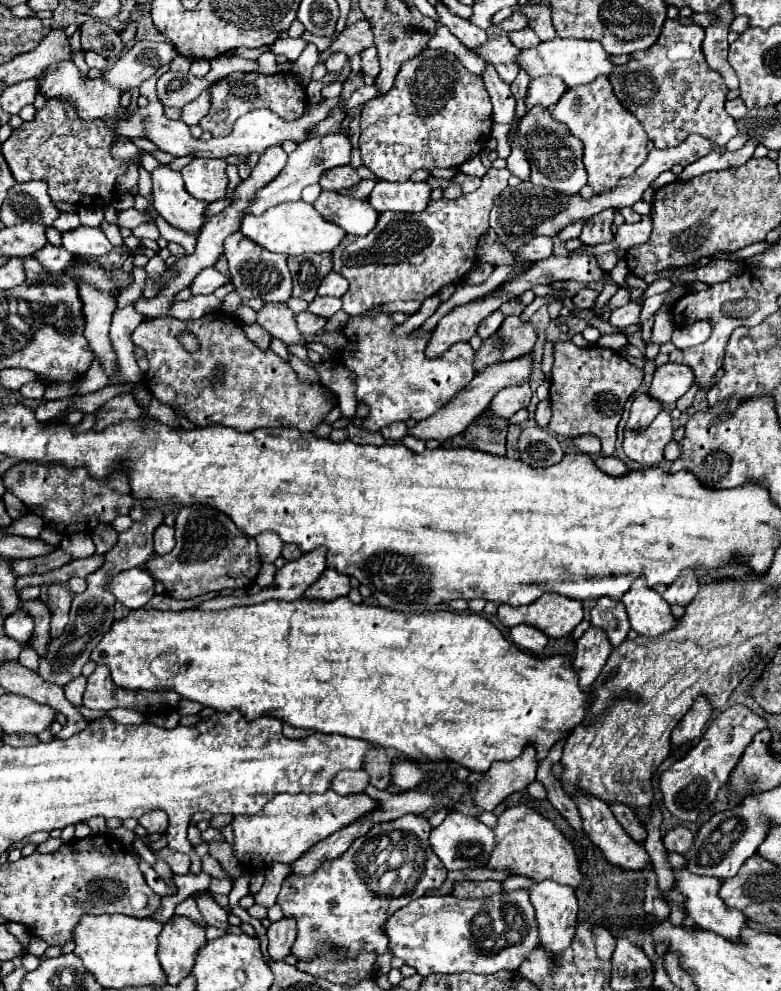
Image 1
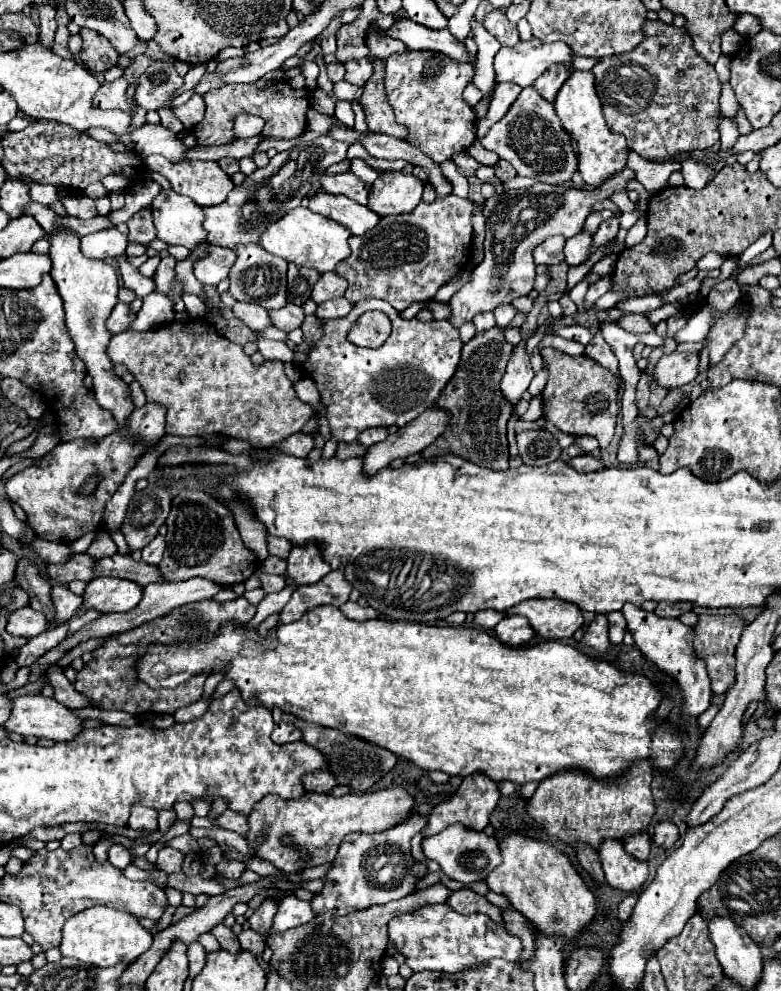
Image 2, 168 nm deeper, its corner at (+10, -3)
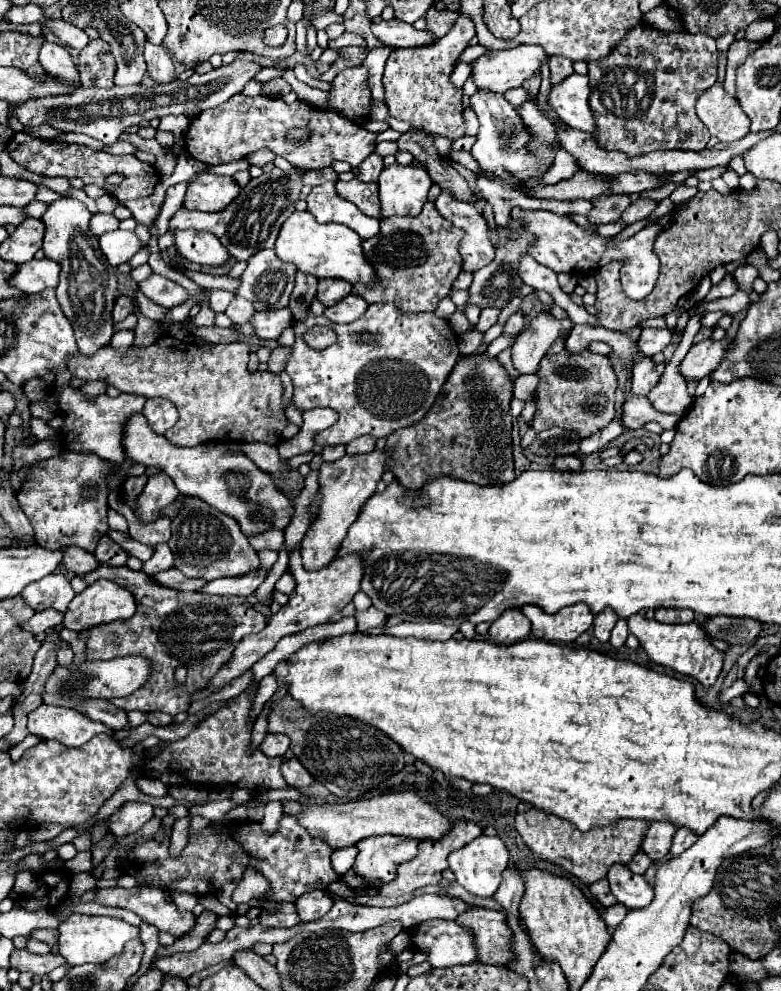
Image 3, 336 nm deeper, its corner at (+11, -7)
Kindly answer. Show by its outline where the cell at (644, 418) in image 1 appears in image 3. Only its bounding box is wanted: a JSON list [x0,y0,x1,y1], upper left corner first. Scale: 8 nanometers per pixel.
[632,357,660,395]

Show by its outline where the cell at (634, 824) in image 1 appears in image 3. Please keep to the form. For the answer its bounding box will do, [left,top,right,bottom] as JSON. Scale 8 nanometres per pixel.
[628,851,650,875]

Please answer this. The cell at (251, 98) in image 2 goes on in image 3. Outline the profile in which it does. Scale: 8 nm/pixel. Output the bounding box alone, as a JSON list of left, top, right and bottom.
[186,93,376,171]

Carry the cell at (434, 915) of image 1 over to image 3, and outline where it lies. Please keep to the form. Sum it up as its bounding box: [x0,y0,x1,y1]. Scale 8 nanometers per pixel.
[412,919,476,967]

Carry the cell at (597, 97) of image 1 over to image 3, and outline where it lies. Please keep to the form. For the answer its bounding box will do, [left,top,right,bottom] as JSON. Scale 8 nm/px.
[548,73,594,133]

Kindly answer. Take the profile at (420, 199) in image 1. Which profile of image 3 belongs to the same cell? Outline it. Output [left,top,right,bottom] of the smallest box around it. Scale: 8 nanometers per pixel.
[378,163,432,217]

